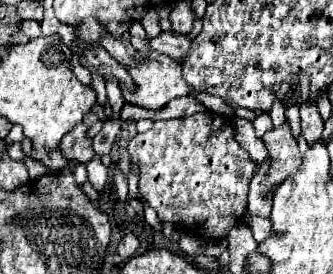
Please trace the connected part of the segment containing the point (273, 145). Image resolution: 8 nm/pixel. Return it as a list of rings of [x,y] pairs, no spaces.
[[[284,121],[280,127],[272,127],[262,137],[268,147],[268,157],[272,159],[272,169],[264,179],[266,187],[280,185],[288,175],[294,175],[302,163],[298,143],[290,131],[290,123]]]

